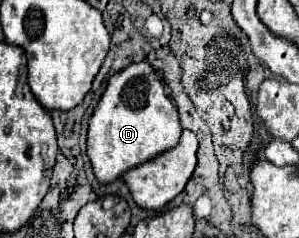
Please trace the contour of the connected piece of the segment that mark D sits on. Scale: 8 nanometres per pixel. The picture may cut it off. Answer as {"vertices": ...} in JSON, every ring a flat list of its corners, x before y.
{"vertices":[[131,62,115,72,93,110,87,134,87,154,99,182,111,182,125,170,173,148,181,136,177,106,167,94,167,84,147,62]]}

